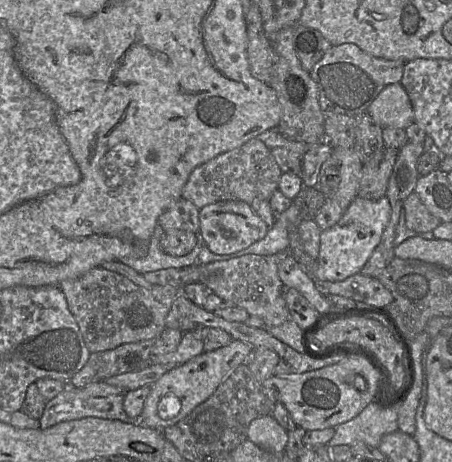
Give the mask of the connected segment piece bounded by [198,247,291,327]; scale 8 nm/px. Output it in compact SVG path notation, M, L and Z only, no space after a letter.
M289 247L273 255L247 254L224 261L210 262L199 268L198 282L210 288L223 301L245 309L250 316L258 316L267 327L279 326L290 319L285 300L285 288L278 276L278 265L291 255Z

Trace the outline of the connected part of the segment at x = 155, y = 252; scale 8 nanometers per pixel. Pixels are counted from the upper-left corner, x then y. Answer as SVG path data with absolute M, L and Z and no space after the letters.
M158 223L148 242L147 251L143 256L127 256L119 261L141 274L167 268L181 268L195 265L203 246L205 246L201 233L196 233L198 243L192 252L181 257L170 256L162 251L160 241L164 233L165 230Z

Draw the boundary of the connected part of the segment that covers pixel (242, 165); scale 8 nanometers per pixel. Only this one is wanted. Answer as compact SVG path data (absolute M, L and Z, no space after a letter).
M253 138L195 168L182 190L182 197L198 209L220 201L243 201L250 205L254 200L269 200L279 188L281 175L271 149Z

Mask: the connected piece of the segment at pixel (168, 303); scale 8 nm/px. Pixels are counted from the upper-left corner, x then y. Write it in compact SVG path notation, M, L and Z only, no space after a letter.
M101 267L93 268L79 278L64 280L59 287L91 353L112 350L122 344L157 339L166 329L166 317L184 288L153 285L151 289L146 289Z

